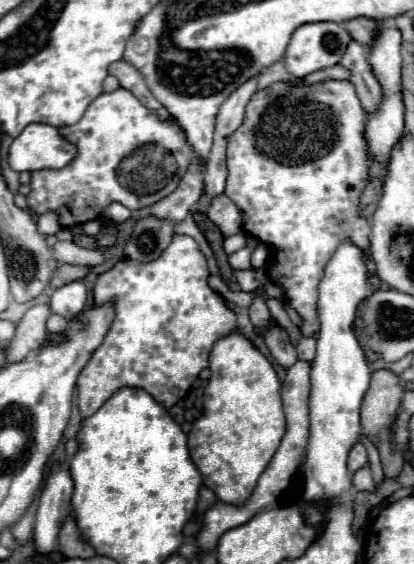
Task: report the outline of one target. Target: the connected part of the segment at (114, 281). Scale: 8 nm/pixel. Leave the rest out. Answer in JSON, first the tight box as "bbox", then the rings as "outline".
{"bbox":[77,235,237,417],"outline":[[[175,235],[171,245],[153,261],[123,259],[99,275],[93,287],[93,305],[101,307],[103,301],[113,301],[115,317],[103,343],[95,349],[77,379],[77,403],[83,417],[93,415],[121,387],[141,387],[165,409],[185,397],[197,375],[209,365],[213,343],[237,331],[235,313],[225,305],[223,297],[207,285],[207,275],[205,257],[187,235]]]}

